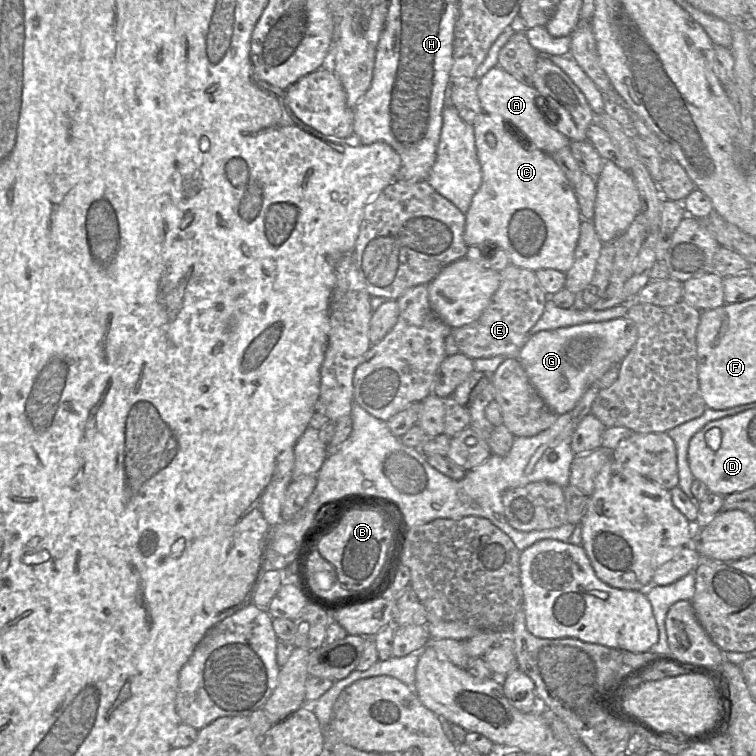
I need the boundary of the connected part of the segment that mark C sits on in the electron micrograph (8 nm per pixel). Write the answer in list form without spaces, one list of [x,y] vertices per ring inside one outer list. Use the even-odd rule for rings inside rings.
[[[482,113],[475,119],[472,126],[475,136],[476,153],[482,169],[482,183],[477,192],[474,194],[470,207],[465,214],[466,223],[464,229],[464,240],[466,244],[468,245],[468,247],[480,244],[492,244],[495,246],[499,246],[507,253],[510,264],[514,266],[529,269],[534,272],[541,269],[556,269],[566,274],[566,272],[571,268],[574,263],[575,249],[580,234],[580,225],[581,221],[583,220],[580,213],[577,196],[575,194],[572,184],[551,155],[537,149],[532,141],[531,145],[525,146],[522,141],[517,139],[520,136],[514,134],[511,135],[508,130],[506,131],[504,123],[499,121],[496,117],[490,116],[486,113]]]

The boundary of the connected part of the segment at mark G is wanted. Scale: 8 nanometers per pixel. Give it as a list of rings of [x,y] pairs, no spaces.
[[[621,317],[603,322],[543,330],[530,336],[521,348],[518,360],[541,398],[558,415],[571,411],[586,390],[597,383],[614,365],[620,365],[638,339],[638,329],[633,320]]]

